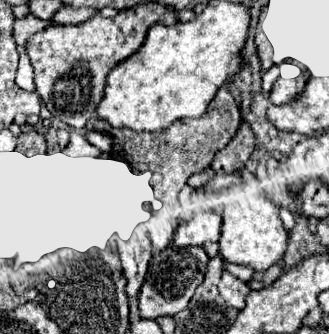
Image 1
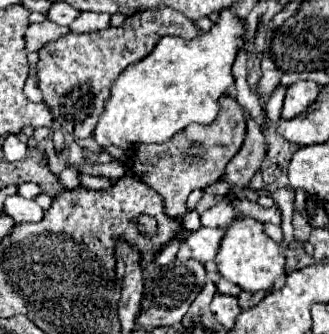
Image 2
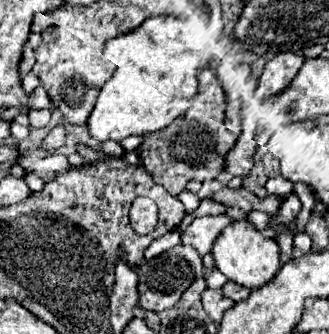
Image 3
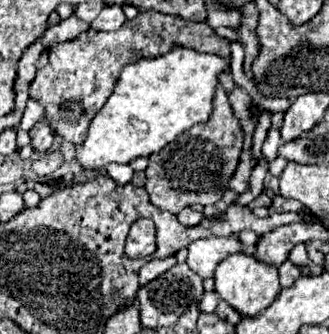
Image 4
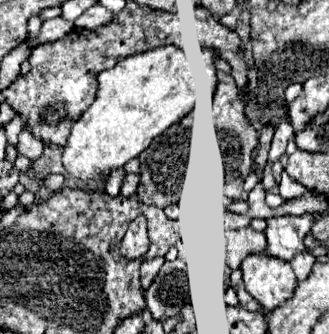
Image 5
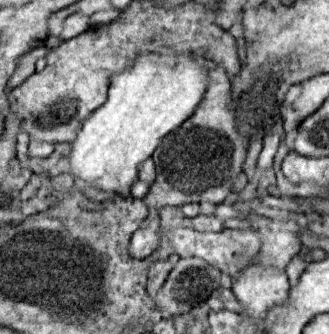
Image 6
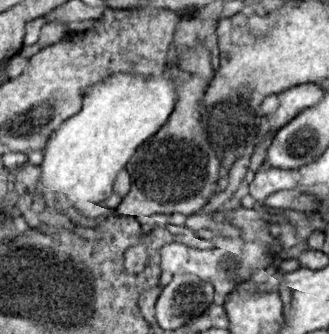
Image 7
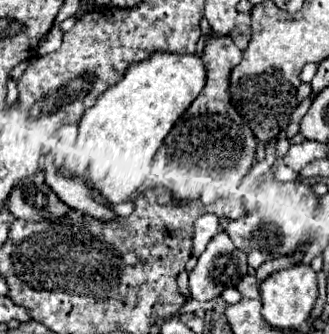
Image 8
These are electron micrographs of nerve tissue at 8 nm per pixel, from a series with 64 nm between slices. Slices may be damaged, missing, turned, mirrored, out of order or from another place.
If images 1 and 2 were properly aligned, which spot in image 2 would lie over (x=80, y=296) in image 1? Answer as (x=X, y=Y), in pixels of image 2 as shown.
(x=73, y=308)

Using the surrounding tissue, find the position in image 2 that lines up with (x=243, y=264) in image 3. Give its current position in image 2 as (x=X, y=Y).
(x=250, y=274)

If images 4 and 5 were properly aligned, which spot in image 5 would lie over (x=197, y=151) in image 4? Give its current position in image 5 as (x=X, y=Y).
(x=185, y=145)

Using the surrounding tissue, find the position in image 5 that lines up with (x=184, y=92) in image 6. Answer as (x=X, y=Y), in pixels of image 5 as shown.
(x=176, y=93)

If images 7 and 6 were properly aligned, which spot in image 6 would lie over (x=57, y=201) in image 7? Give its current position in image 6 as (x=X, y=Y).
(x=64, y=185)

